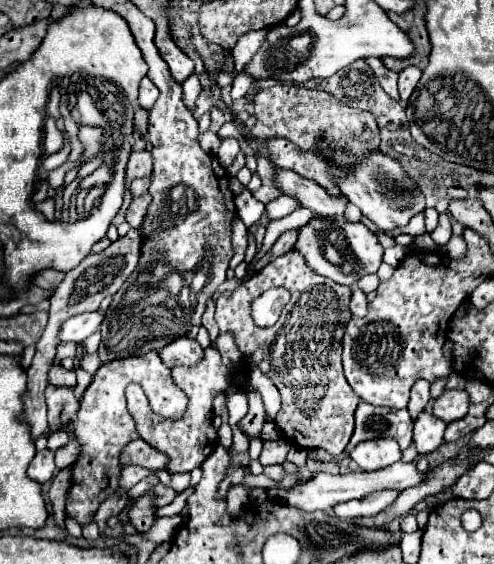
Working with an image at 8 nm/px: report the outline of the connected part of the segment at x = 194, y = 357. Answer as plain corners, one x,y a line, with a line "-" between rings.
172,341
164,349
164,361
168,367
174,365
196,365
202,359
204,351
198,341

